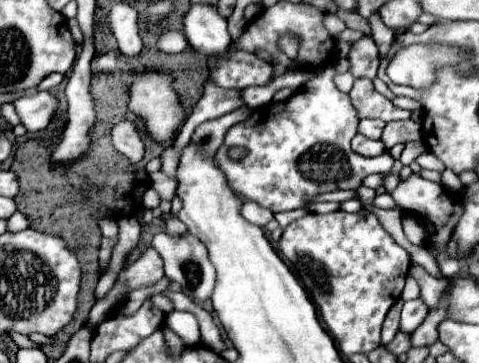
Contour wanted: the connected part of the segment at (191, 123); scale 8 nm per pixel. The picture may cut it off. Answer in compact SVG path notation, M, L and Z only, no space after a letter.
M208 81L202 99L196 103L192 115L186 119L186 123L184 123L184 127L182 127L182 133L178 135L176 149L182 149L182 147L190 141L194 129L196 129L200 123L204 123L204 121L208 121L208 119L222 117L222 115L226 115L226 113L242 107L242 105L244 105L244 101L240 99L240 91L220 89L220 87L216 87L216 85L212 85L212 83Z

